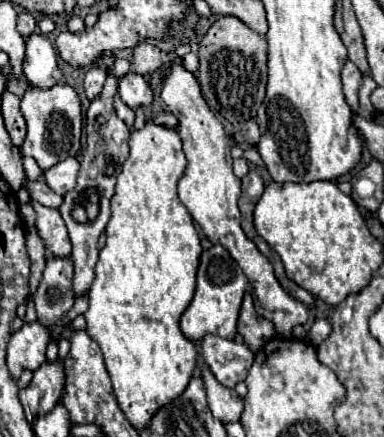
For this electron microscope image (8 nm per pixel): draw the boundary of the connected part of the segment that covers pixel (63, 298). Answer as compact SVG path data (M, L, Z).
M51 256L47 260L43 280L35 294L37 318L43 324L51 326L51 330L55 328L57 320L73 308L75 296L71 280L73 280L73 260Z

